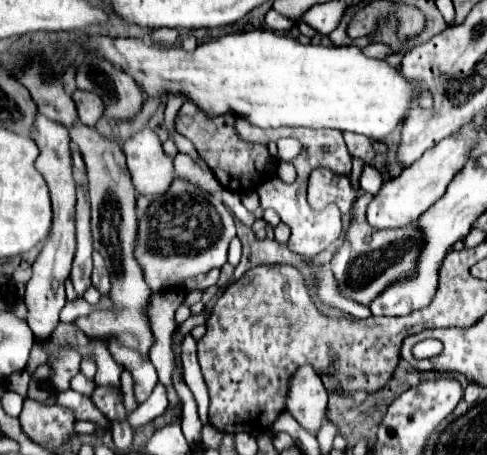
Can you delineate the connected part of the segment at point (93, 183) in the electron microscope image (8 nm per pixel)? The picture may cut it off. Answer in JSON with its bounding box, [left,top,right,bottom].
[70,120,152,354]

